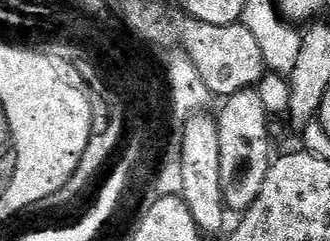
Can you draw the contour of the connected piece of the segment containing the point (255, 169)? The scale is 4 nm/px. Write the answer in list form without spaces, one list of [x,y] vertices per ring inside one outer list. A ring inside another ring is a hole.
[[[258,89],[239,90],[222,103],[217,113],[221,136],[221,188],[228,207],[250,203],[261,192],[265,176],[273,161],[271,142],[267,139],[268,112],[261,102]]]

